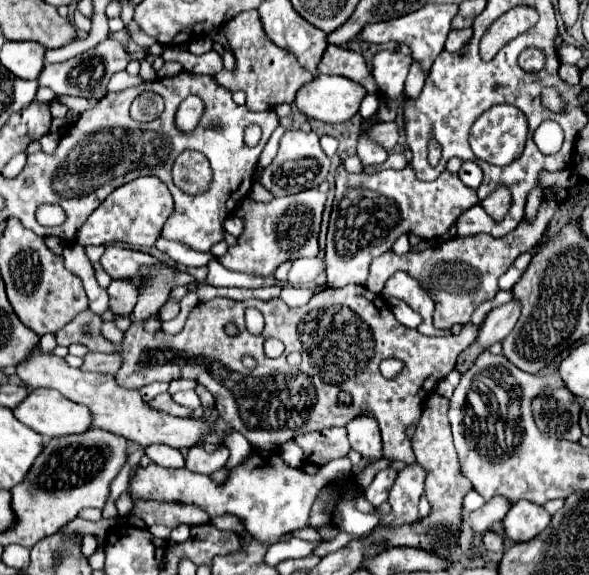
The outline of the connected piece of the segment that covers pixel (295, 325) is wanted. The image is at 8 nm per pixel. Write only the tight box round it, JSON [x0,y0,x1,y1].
[56,286,476,464]

